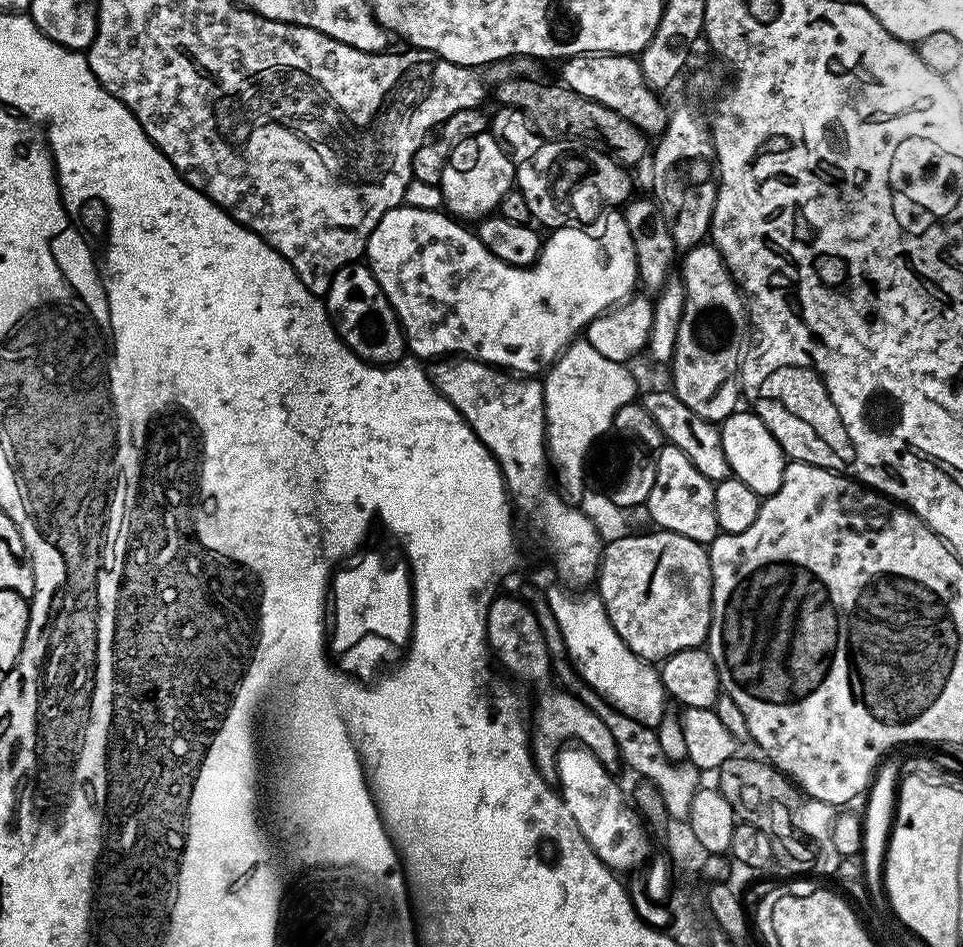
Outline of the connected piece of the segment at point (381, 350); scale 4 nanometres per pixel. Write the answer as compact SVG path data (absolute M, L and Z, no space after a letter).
M357 262L342 266L333 274L326 297L328 317L345 346L358 353L363 360L377 366L399 364L405 359L406 345L400 320L394 314L382 286L368 269L367 263Z

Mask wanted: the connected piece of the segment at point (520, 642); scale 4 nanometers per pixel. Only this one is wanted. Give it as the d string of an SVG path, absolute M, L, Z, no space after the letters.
M516 594L497 595L488 611L488 647L497 665L504 664L505 673L513 672L528 684L540 684L553 675L550 654L534 610Z

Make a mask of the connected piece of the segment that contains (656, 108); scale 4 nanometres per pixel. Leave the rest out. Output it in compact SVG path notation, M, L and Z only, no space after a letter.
M611 54L570 56L559 65L559 68L559 79L570 90L622 114L622 118L626 118L645 133L656 134L663 129L666 123L666 108L660 105L660 100L656 97L659 95L649 88L648 83L642 78L640 61L636 56Z

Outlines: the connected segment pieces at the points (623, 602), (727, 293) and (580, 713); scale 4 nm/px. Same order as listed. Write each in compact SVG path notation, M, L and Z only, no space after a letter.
M663 530L651 531L641 536L629 534L603 545L598 595L624 647L634 650L634 654L646 662L663 662L678 654L678 650L699 648L707 641L712 617L712 567L708 548L694 542L694 538L682 538L682 534Z
M711 242L696 244L687 249L679 261L678 275L684 284L684 305L682 322L678 322L678 342L670 365L670 388L678 398L682 398L682 402L686 402L686 406L690 406L690 410L694 410L694 414L698 414L698 418L719 422L725 420L731 412L737 411L739 404L736 403L742 400L738 369L746 329L749 327L746 305L740 289L736 287L736 281L724 264L722 254Z
M559 686L548 688L537 698L536 713L530 716L532 757L538 770L548 781L556 780L556 759L560 756L561 750L573 742L579 747L591 750L604 763L605 768L616 770L616 767L621 767L618 746L610 734L609 727L602 722L602 718L598 718L589 706L584 705L576 696L572 696L563 688Z

